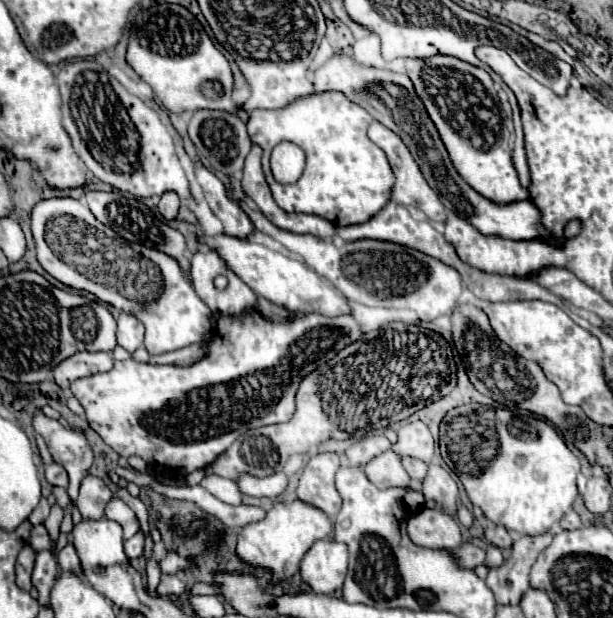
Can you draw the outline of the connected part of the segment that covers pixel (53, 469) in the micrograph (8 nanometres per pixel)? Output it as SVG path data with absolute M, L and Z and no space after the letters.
M51 463L45 467L45 477L51 485L61 485L61 487L67 487L67 471L59 465L59 463Z

